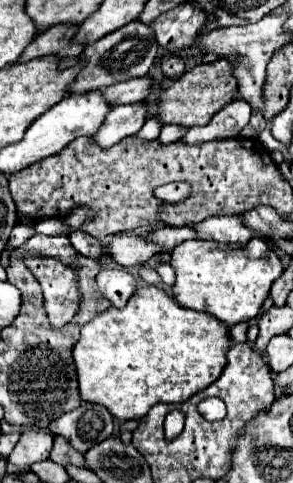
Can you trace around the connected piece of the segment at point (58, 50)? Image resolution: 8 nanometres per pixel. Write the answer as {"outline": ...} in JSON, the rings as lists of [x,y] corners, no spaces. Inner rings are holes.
{"outline":[[[52,25],[46,31],[40,31],[36,39],[26,47],[18,61],[30,61],[44,55],[58,57],[78,57],[84,45],[70,45],[70,37],[78,31],[78,25]]]}

